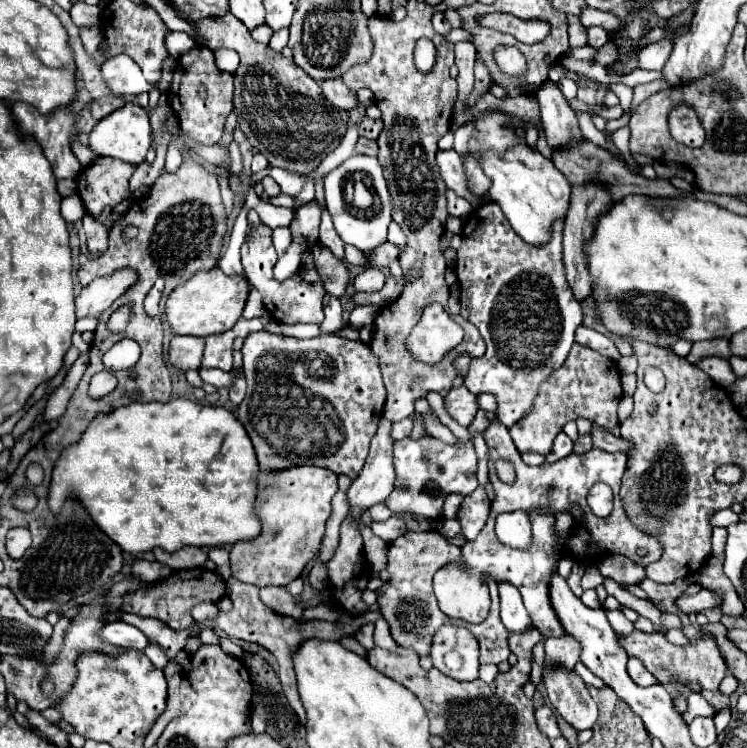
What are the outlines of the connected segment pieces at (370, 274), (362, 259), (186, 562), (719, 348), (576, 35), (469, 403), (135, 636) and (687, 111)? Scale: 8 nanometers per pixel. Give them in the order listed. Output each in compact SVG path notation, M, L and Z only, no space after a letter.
M369 267L361 275L355 277L355 283L353 285L355 285L357 291L367 291L367 293L379 291L385 285L385 271Z
M345 245L345 261L347 261L349 265L355 265L355 267L363 267L363 269L369 267L365 253L361 253L359 249L355 249L355 247L351 247L351 245Z
M185 547L177 553L165 553L163 549L153 549L153 555L159 563L169 565L171 569L189 569L189 567L203 567L207 561L207 555L199 547Z
M711 339L711 341L703 341L703 343L693 343L693 351L689 355L689 363L697 363L703 357L729 359L731 357L729 341L727 339Z
M569 15L569 47L583 47L587 45L587 29L581 25L581 21L573 15Z
M461 385L451 389L451 393L445 397L445 407L459 425L469 427L469 423L473 421L479 409L479 403L477 403L477 395L473 395L471 391L467 391L467 387Z
M107 623L103 629L101 629L101 639L107 641L107 643L113 643L117 647L133 647L133 649L145 649L149 645L149 639L137 631L137 627L129 625L129 623Z
M679 105L669 115L669 129L677 143L701 147L705 143L705 131L695 115L695 111L687 105Z

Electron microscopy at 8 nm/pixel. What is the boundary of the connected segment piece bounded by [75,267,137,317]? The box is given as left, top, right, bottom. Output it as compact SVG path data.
M129 267L119 269L113 275L93 279L75 299L77 317L99 317L115 299L119 299L129 287L133 287L133 283L137 283L137 271Z

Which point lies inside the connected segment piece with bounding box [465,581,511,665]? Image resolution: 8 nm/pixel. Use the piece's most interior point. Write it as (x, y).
(491, 634)

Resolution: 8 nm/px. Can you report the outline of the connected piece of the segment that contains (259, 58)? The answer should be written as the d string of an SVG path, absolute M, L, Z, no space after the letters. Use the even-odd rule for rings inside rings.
M227 13L225 19L203 19L193 27L209 49L231 47L239 53L241 63L239 75L235 75L233 93L237 127L245 133L249 143L267 157L271 167L307 175L325 155L339 147L345 135L345 111L329 105L321 85L305 75L293 59L285 59L271 47L257 43L249 29L231 13Z

